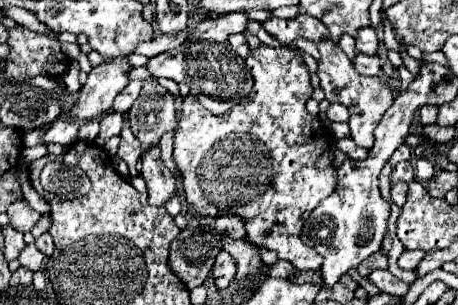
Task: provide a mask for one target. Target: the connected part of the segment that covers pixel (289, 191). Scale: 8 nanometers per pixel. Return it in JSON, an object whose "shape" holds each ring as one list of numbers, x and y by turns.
{"shape":[[261,44,245,60,253,74,253,88,235,108,223,116,213,116,195,96,187,96,181,106,179,126,175,130,173,160,183,178,187,212,191,218,215,218,221,214,237,214,245,218,247,240,255,246,275,250,279,258,289,260,297,270,319,270,323,256,301,242,301,228,313,208,327,198,337,186,337,170,341,162,351,160,335,144,335,136,325,130,319,116,311,116,305,102,313,94,309,70,301,56,285,46,269,48]]}

